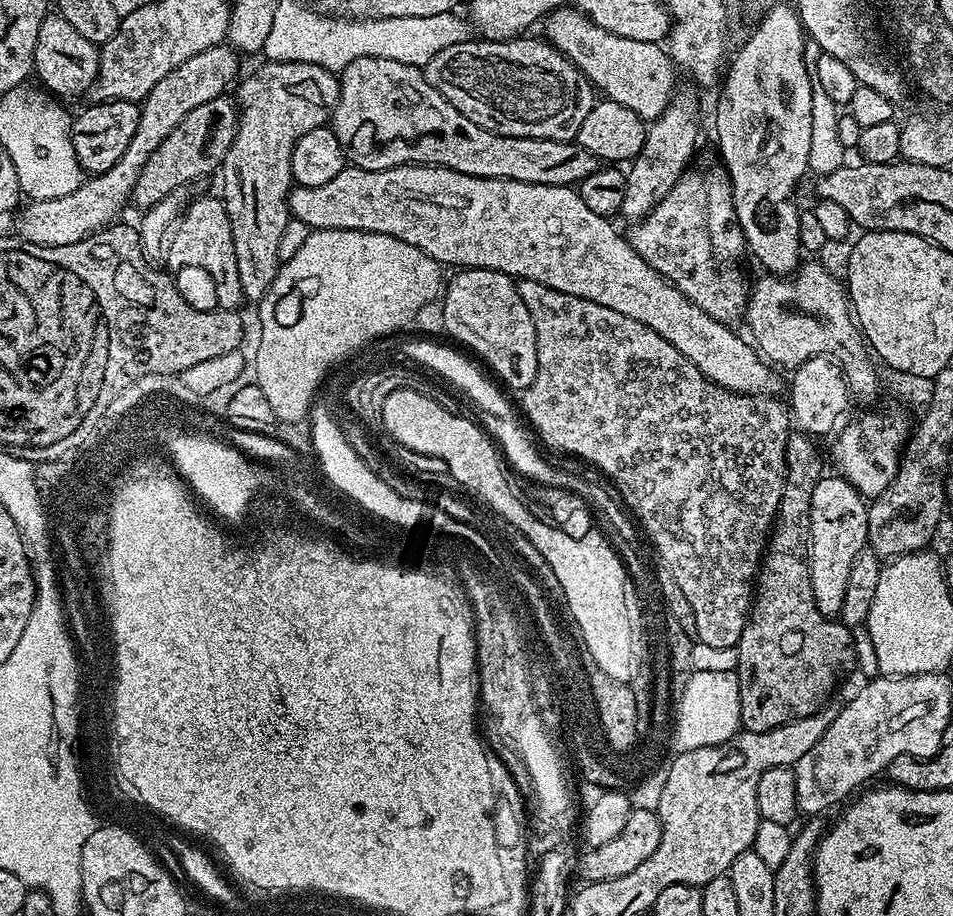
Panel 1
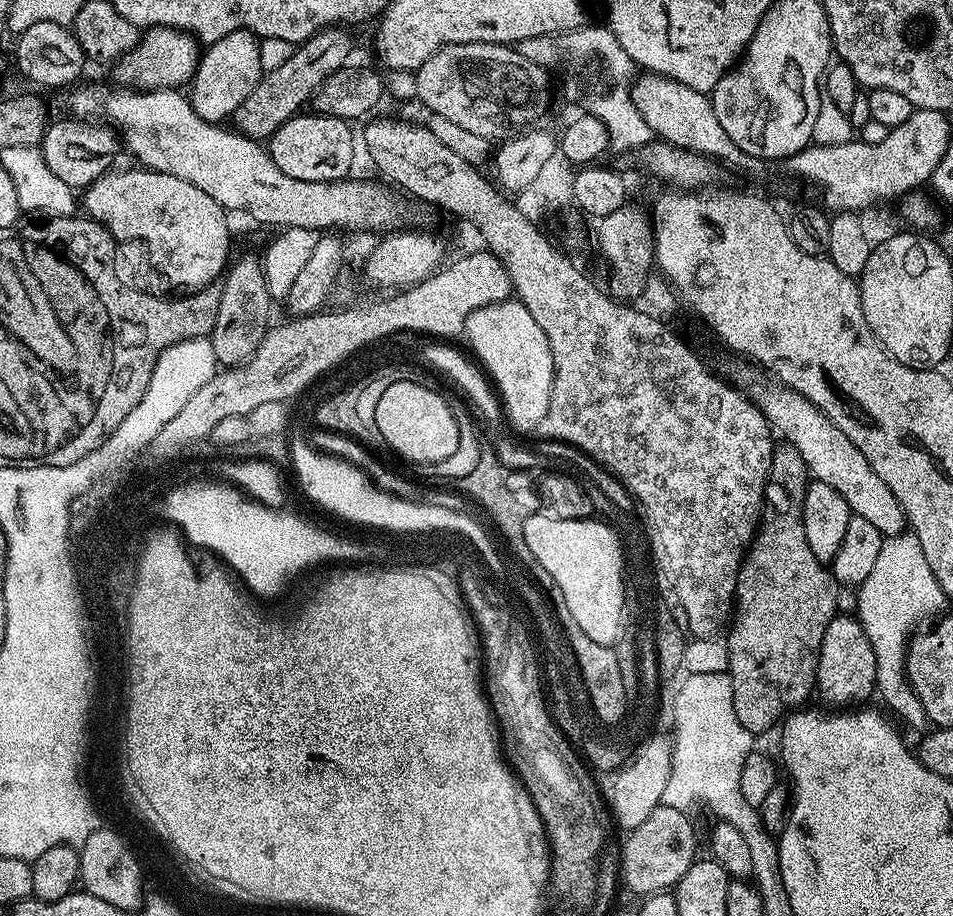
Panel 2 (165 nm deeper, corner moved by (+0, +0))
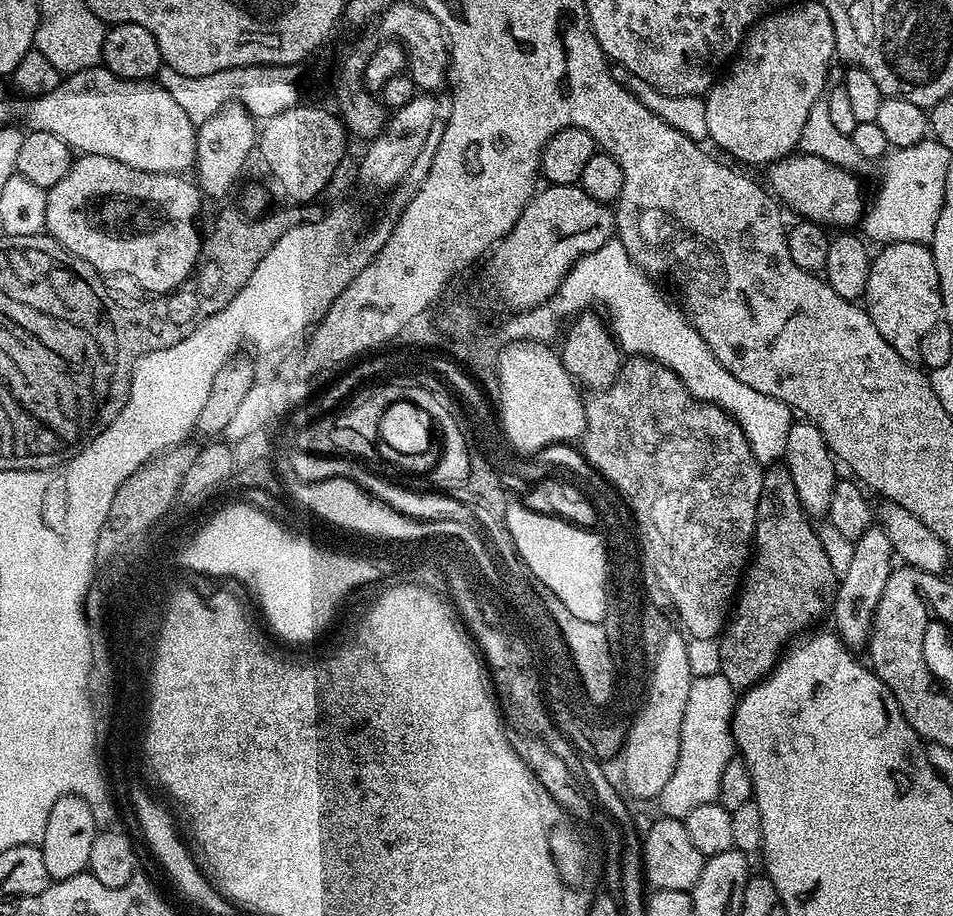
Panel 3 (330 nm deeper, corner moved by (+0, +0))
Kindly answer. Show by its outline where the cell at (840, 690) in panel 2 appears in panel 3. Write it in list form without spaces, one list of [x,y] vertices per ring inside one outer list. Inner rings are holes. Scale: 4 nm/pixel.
[[[873,526],[861,537],[854,540],[854,555],[846,574],[839,577],[836,589],[836,601],[830,609],[830,620],[833,620],[834,631],[847,648],[860,650],[867,645],[868,635],[872,629],[874,610],[878,610],[878,598],[890,578],[894,567],[894,549],[886,530]]]

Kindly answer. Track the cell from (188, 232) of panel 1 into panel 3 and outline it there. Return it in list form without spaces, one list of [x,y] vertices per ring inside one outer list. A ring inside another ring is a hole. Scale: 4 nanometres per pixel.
[[[77,155],[70,170],[53,188],[47,189],[47,235],[78,258],[90,262],[101,274],[130,275],[148,294],[175,292],[192,275],[200,258],[202,235],[196,229],[202,193],[187,175],[174,172],[134,170],[114,158]]]

